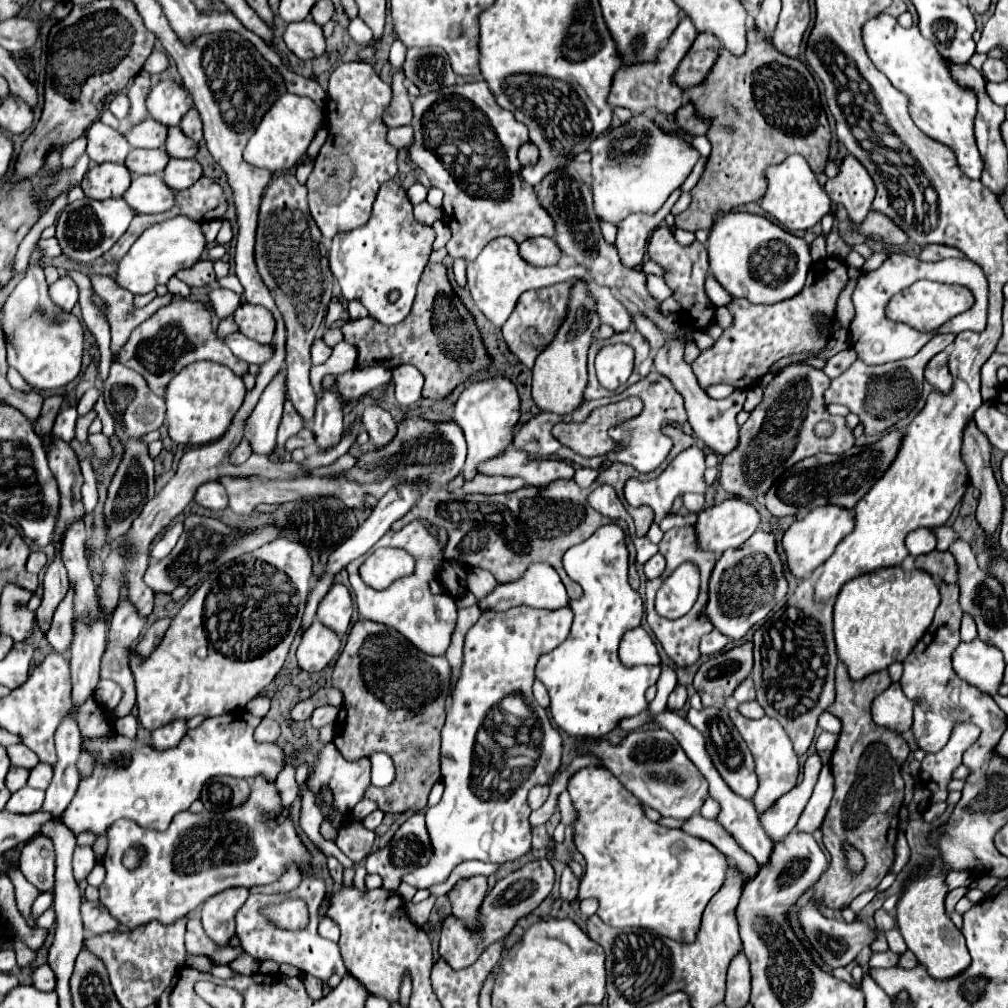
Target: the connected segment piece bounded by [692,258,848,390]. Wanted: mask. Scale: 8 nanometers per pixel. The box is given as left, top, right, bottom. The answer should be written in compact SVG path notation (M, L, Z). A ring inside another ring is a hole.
M826 258L810 268L804 290L790 300L782 300L774 306L758 306L750 304L748 300L734 298L728 304L728 310L734 318L732 326L722 332L714 348L704 350L694 360L692 368L698 384L704 390L714 384L736 384L748 374L752 366L758 366L758 374L764 376L770 372L772 364L790 354L804 352L820 356L830 340L830 334L826 330L826 324L818 324L818 318L830 320L836 314L836 300L846 284L848 274L844 262L838 258Z

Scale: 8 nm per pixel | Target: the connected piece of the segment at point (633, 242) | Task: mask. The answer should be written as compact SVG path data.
M674 190L666 204L654 214L630 214L626 220L618 224L616 248L622 264L626 268L638 268L646 254L646 242L650 234L662 224L662 220L670 214L672 206L680 198L680 190Z

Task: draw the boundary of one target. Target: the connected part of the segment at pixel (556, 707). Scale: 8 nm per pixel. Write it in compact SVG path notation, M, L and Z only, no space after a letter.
M616 524L598 528L586 542L564 554L564 568L582 586L582 596L570 600L574 622L570 636L536 664L536 678L550 694L550 712L560 730L570 736L600 738L620 720L640 714L648 704L644 692L656 684L660 666L626 668L618 658L618 644L626 630L640 626L644 616L642 596L628 584L628 548Z

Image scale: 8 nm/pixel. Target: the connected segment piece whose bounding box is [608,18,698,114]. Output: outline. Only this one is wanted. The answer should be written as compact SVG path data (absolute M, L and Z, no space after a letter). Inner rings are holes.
M682 18L680 26L670 36L668 44L660 50L656 64L634 64L630 68L620 68L616 72L608 102L612 106L624 106L624 108L632 110L634 114L644 114L648 108L654 108L654 110L658 110L662 114L674 114L682 106L682 90L674 84L672 76L676 74L676 68L678 68L680 60L690 50L696 34L698 32L696 32L694 24L690 22L690 18Z

